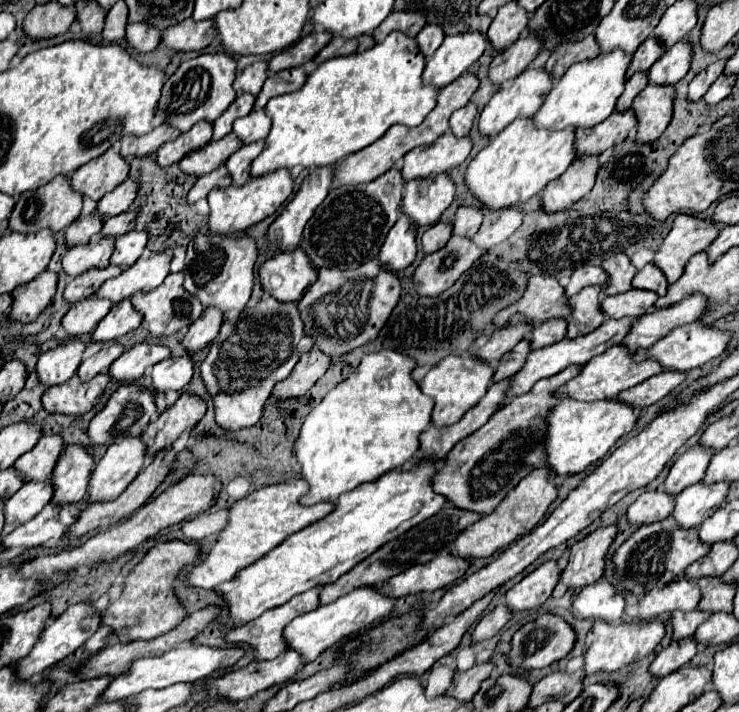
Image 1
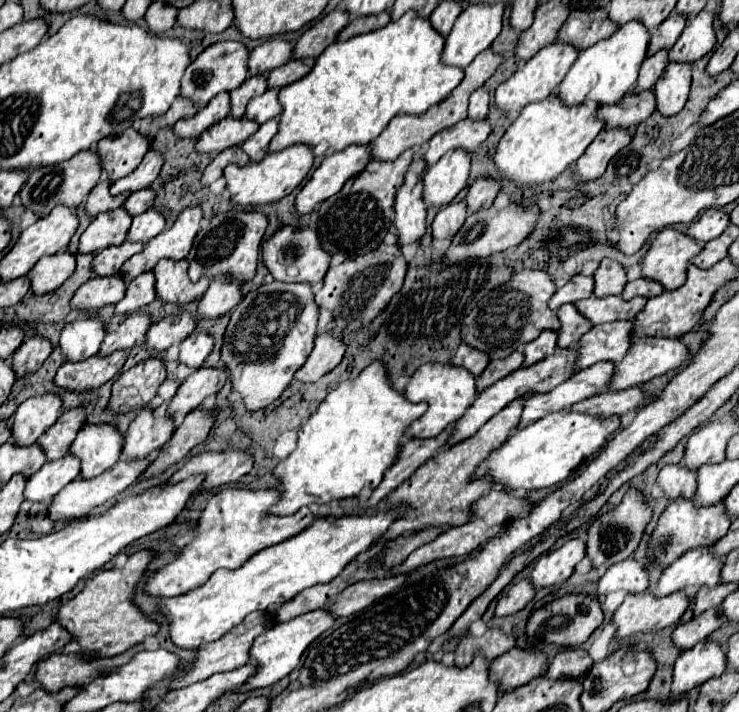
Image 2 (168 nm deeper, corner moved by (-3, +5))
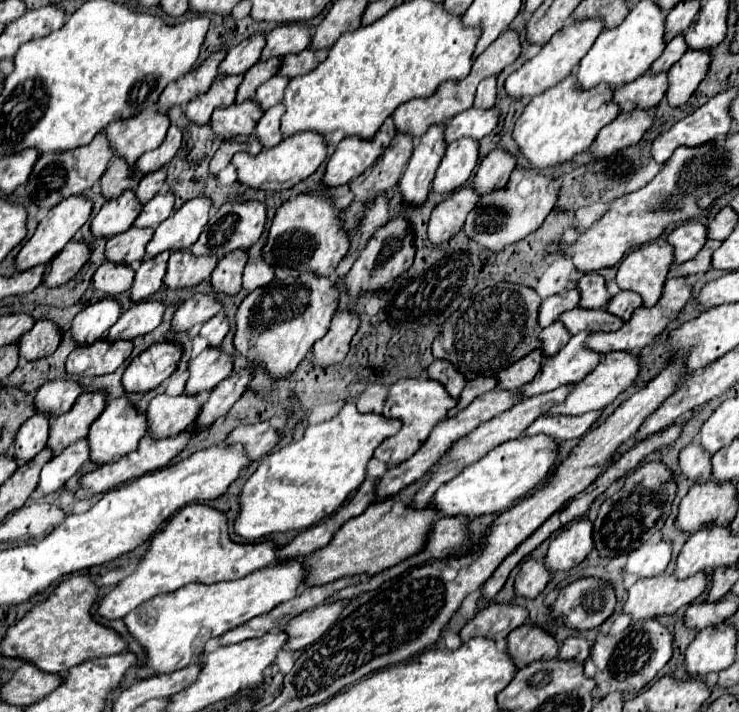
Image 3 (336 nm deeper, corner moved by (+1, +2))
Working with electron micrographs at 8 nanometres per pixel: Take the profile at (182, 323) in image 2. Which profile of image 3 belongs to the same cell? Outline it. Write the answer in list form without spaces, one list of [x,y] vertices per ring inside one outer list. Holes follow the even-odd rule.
[[[194,293],[176,311],[176,315],[172,319],[172,329],[174,331],[188,331],[194,325],[206,323],[208,319],[212,319],[220,309],[222,309],[222,303],[214,295]]]

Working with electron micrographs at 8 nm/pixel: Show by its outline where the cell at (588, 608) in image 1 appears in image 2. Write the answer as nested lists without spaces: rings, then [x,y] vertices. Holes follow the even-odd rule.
[[[628,558],[624,562],[612,564],[606,574],[598,580],[598,596],[606,596],[614,590],[626,590],[630,594],[640,594],[648,588],[648,574],[644,564]]]

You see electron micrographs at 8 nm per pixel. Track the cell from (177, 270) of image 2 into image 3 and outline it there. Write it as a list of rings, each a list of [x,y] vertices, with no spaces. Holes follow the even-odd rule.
[[[190,247],[172,251],[168,261],[168,271],[164,277],[166,287],[192,287],[210,279],[214,267],[218,263],[216,255],[200,255],[196,257]]]

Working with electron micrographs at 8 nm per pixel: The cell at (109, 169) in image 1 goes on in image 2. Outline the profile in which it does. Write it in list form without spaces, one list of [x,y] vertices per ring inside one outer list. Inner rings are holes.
[[[128,128],[116,138],[110,136],[110,140],[100,140],[96,154],[108,180],[116,182],[118,178],[134,172],[136,166],[142,162],[144,154],[148,152],[150,140],[152,136],[142,136],[134,128]]]

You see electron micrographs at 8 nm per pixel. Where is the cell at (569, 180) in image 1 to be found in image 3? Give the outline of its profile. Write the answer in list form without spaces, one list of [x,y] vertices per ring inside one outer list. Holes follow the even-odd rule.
[[[634,109],[630,113],[620,113],[612,123],[608,123],[594,141],[594,157],[606,157],[622,147],[636,145],[642,135],[652,127],[654,113],[646,109]]]

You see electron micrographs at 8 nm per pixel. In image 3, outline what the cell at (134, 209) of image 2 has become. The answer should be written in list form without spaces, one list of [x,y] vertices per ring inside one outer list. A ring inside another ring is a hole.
[[[168,165],[160,167],[158,171],[144,175],[144,179],[140,181],[140,185],[136,189],[136,197],[138,197],[140,203],[148,203],[162,189],[162,185],[166,181],[166,173],[168,173]]]

